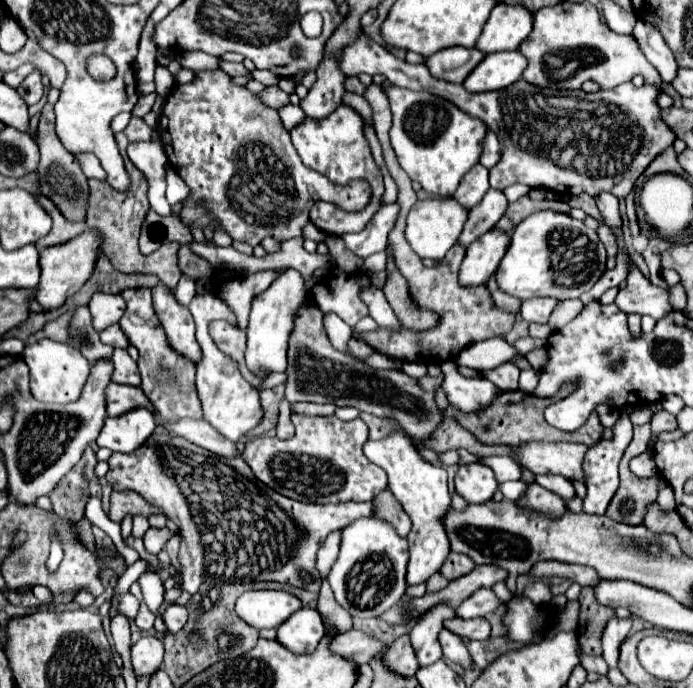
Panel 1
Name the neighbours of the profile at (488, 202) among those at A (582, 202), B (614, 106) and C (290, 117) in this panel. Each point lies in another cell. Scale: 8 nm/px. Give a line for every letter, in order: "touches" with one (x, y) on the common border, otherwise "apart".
A: apart
B: touches (496, 188)
C: apart

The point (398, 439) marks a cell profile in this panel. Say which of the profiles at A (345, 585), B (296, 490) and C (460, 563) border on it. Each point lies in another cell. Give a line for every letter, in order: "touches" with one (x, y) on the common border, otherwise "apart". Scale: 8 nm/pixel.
A: touches (407, 561)
B: touches (375, 463)
C: touches (443, 561)

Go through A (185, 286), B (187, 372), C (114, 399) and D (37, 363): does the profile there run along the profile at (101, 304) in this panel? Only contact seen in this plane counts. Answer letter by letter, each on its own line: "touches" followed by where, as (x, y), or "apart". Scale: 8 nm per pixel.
A: apart
B: touches (125, 307)
C: apart
D: apart

